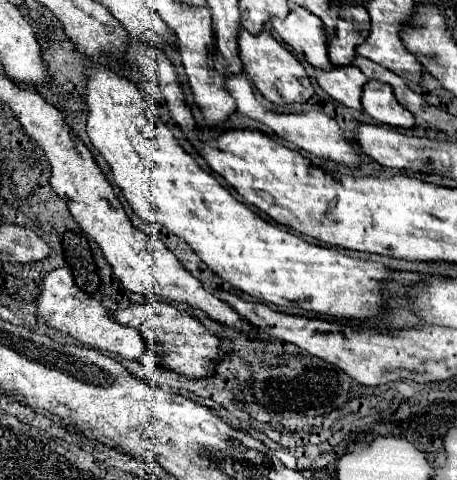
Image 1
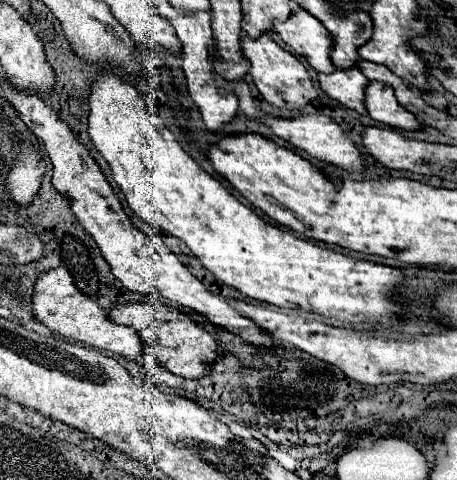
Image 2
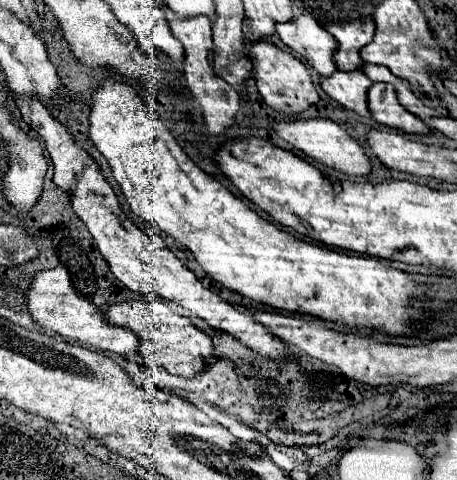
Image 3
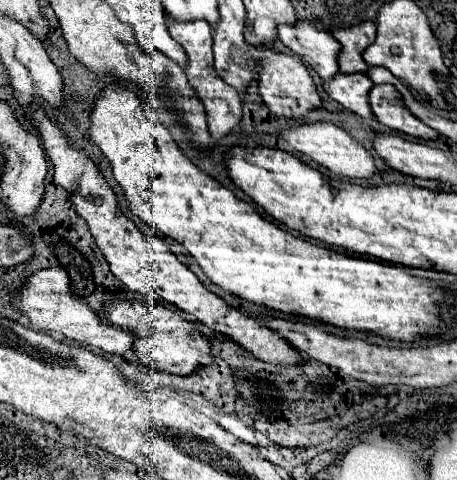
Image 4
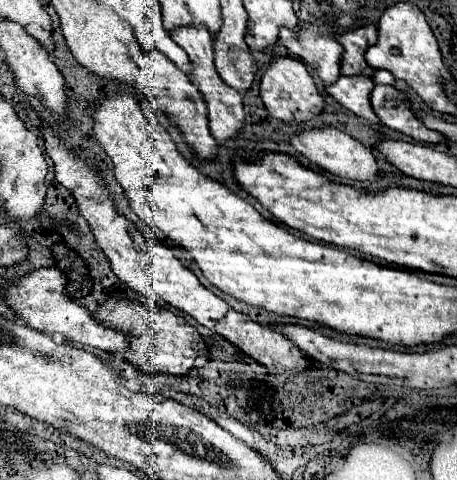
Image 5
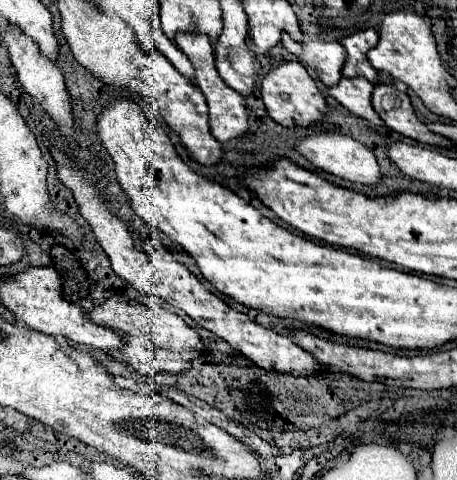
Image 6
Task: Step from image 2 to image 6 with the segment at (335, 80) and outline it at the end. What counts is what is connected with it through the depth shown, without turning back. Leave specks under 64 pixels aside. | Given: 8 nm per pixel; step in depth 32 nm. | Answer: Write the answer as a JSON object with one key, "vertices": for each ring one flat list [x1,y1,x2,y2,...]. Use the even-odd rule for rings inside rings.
{"vertices":[[342,78,338,86,330,88,328,92,354,116,360,116,376,126,386,126,372,108,372,90,374,86,366,78]]}

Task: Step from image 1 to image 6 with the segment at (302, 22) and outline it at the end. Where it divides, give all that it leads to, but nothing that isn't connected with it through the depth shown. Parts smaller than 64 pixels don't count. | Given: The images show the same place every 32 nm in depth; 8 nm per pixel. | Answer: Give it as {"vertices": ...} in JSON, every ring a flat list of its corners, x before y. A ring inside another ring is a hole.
{"vertices":[[284,34,282,46,290,54,298,56,304,66,312,68,328,88,340,82,340,68,344,66,344,46,340,42,320,42,306,38,302,44,298,44,288,34]]}

